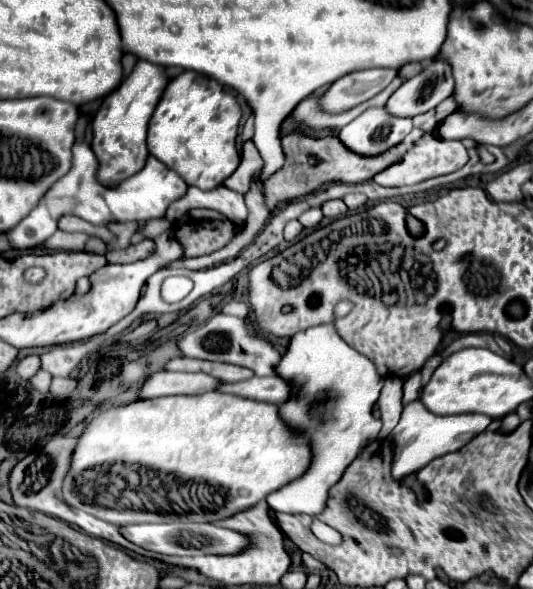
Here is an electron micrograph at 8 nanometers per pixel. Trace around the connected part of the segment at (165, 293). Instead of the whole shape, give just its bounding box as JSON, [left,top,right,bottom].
[162,276,192,302]

